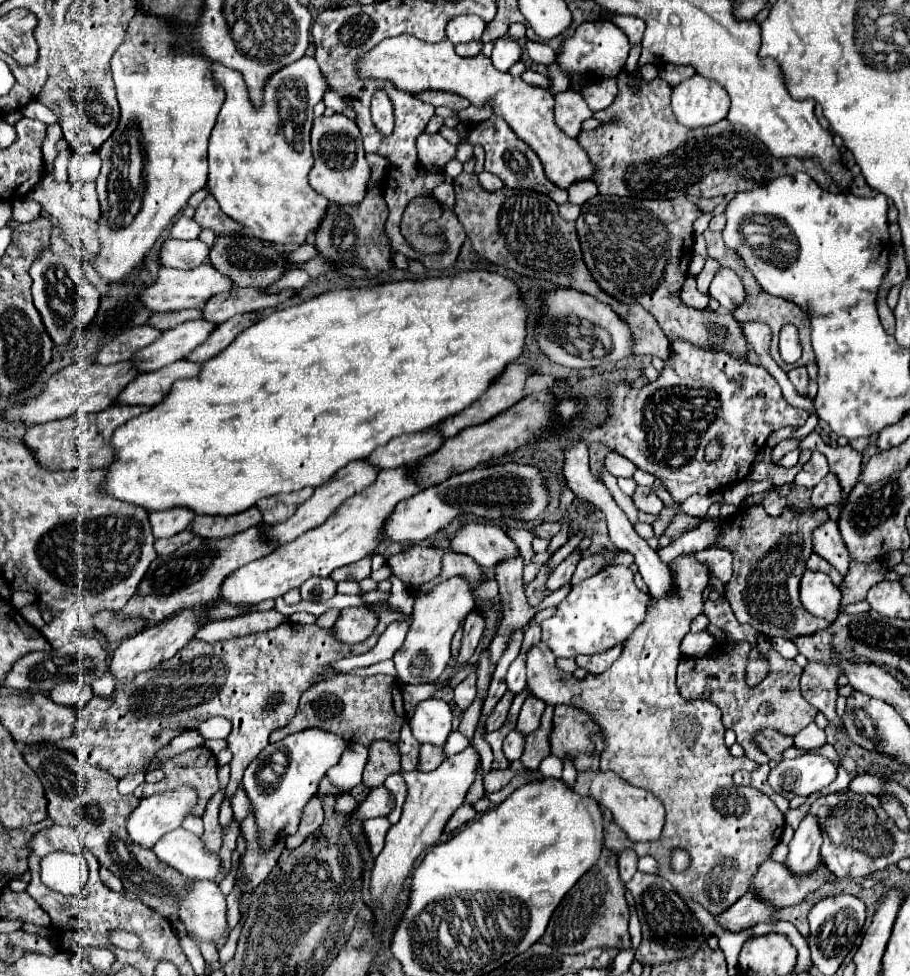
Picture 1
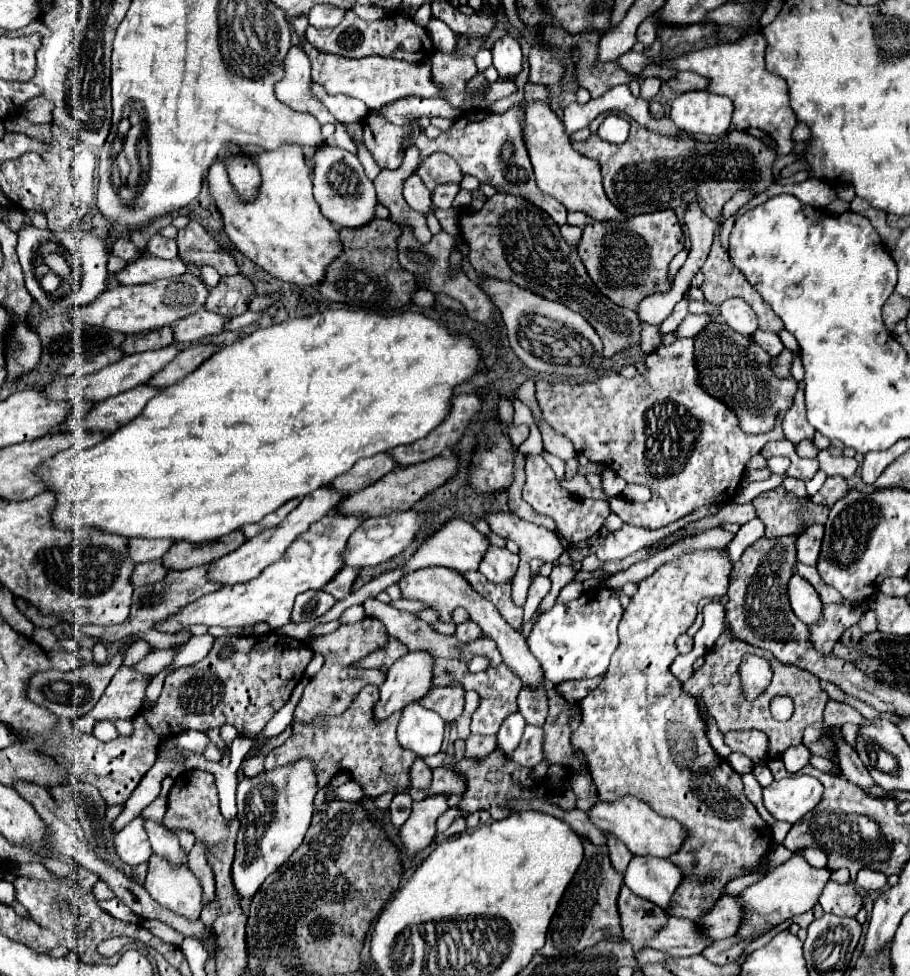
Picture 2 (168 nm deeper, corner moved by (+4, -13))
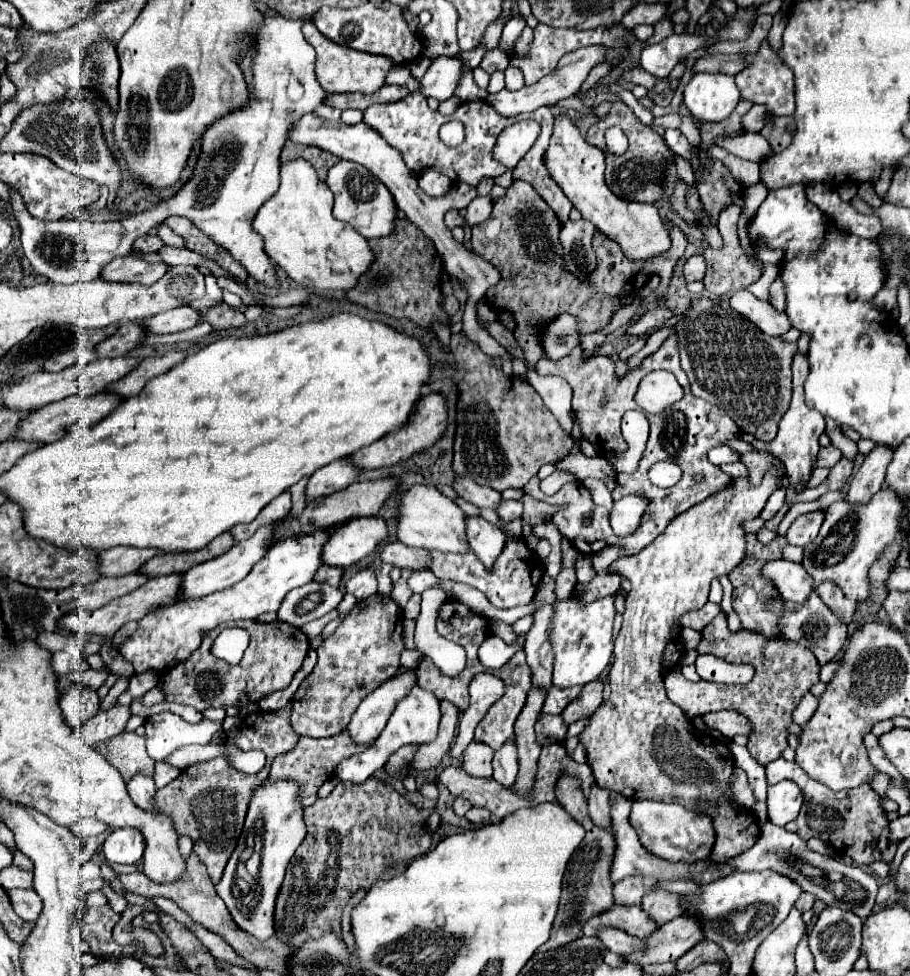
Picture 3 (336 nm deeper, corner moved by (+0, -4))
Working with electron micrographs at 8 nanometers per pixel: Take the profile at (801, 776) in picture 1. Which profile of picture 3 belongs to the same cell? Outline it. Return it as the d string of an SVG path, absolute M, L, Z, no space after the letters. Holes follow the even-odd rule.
M779 781L767 793L767 817L773 825L787 825L799 815L801 791L793 781Z

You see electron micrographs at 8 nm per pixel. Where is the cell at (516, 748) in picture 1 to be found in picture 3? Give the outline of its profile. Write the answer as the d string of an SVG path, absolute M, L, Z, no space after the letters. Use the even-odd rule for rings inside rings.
M547 715L547 717L539 717L535 725L535 733L541 745L563 743L567 737L567 725L563 723L561 715Z

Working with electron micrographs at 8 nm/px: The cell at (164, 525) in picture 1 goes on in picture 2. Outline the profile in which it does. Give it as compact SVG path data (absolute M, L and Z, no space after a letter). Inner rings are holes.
M131 538L131 546L129 546L129 554L133 558L133 562L149 562L149 560L157 560L163 554L167 554L167 550L171 548L173 540L145 540L145 538Z

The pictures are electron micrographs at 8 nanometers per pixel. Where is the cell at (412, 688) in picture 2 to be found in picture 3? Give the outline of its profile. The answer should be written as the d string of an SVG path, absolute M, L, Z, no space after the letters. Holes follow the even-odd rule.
M407 671L403 675L397 675L389 681L385 681L377 691L373 691L353 713L347 731L355 745L369 745L377 735L385 729L385 723L389 715L393 713L393 707L401 695L415 683L415 671Z

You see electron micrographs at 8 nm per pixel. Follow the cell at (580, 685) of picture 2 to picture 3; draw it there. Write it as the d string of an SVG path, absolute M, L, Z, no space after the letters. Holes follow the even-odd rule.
M549 687L547 691L547 699L543 703L543 709L541 709L541 715L557 715L561 713L569 701L573 701L579 693L581 693L583 687L571 687L571 689L559 689L559 687Z

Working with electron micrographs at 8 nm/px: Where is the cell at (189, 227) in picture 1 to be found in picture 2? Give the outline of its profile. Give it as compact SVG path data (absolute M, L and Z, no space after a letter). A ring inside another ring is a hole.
M157 234L157 236L153 236L153 238L149 240L147 250L149 250L149 254L153 254L153 256L157 256L157 258L175 258L177 252L179 252L175 242L177 242L175 238L165 238L165 236Z

